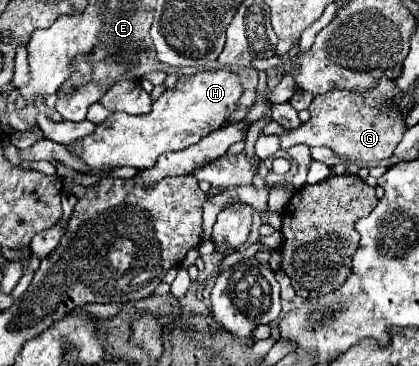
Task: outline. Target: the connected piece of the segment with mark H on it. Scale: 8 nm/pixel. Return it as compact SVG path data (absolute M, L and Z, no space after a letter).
M204 70L194 76L178 78L172 90L166 90L154 104L152 112L144 116L128 116L124 112L110 114L96 130L84 138L68 144L68 152L80 158L86 166L86 174L102 174L108 168L132 166L138 170L152 168L160 154L184 150L200 142L206 134L214 130L216 116L224 114L224 120L236 110L236 102L242 96L242 84L238 74L228 70Z

